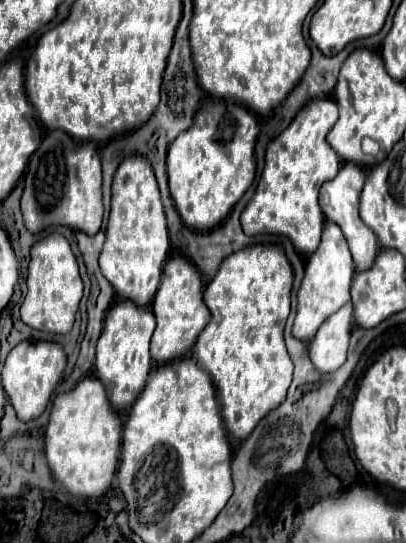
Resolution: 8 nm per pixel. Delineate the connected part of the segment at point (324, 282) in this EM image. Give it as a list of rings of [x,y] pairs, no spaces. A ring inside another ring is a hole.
[[[326,223],[318,251],[310,255],[306,261],[306,273],[302,279],[302,287],[298,291],[298,311],[292,325],[294,339],[310,343],[318,327],[324,323],[324,319],[328,319],[332,313],[336,313],[342,305],[350,301],[352,275],[354,275],[354,263],[346,239],[340,227],[336,227],[334,223]]]

